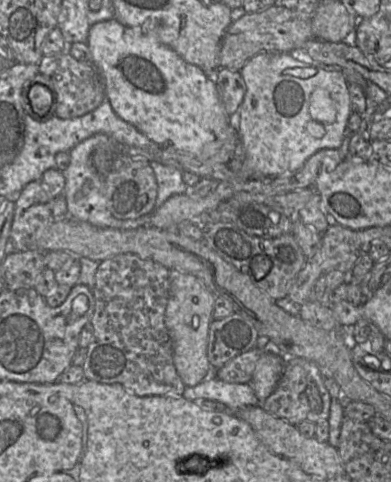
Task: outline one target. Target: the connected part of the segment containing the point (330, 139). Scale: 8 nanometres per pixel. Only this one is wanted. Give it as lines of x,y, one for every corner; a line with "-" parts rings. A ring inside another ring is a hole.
259,53
255,56
253,56
241,69
240,74
242,76
242,79
244,80
246,91
244,95
243,102
240,106
240,121
238,125
238,133
241,139
241,142
244,147
245,151
245,161
243,163
242,169
237,174
237,176
230,180
223,180
223,181
217,181
217,186
215,190
209,192
206,196
201,197
199,199
192,199
189,196
187,196
185,193
183,194
176,194
171,197
169,197
159,208
155,209
150,214
150,225
156,228
160,229
167,229
169,227
175,227
178,223
182,221
191,221
192,218
199,216
203,212
212,212
215,210
218,205
231,198
234,194
234,187
238,185
243,185
245,182
247,182
250,179
262,179
262,178
277,178
281,176
290,176
297,172
299,169
301,169
305,163
305,161
311,157
313,154
318,152
322,149
338,149
343,144
344,138
347,134
347,124
349,117
352,113
351,110
351,101
350,101
350,95
348,91
348,82
341,70
324,70
321,68
316,68
317,72
314,76
308,78
308,79
301,79
298,77
291,76
289,74
285,73
286,68
305,68
307,65
304,62
298,61
294,59
289,53
-
310,119
321,123
325,126
326,133
321,139
316,139
312,137
308,131
307,131
307,125

